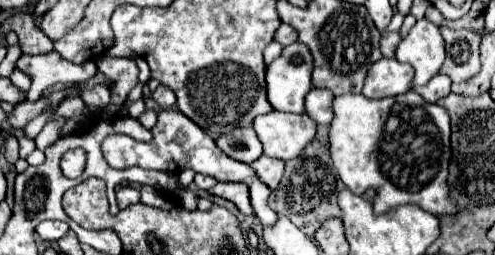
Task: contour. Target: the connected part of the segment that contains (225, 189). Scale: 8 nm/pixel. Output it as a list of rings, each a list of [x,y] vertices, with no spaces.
[[[217,183],[215,187],[209,189],[209,193],[233,201],[245,215],[253,213],[253,207],[249,203],[249,187],[245,183]]]

